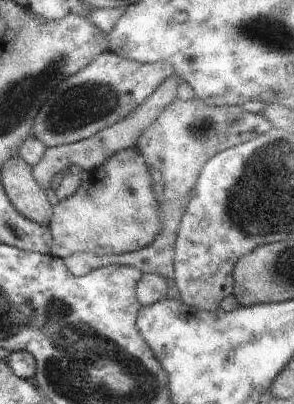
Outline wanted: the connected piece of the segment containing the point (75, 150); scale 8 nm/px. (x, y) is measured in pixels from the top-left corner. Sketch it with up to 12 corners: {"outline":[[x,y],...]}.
{"outline":[[176,73],[116,125],[91,138],[47,147],[33,168],[48,189],[72,165],[94,173],[177,99]]}

